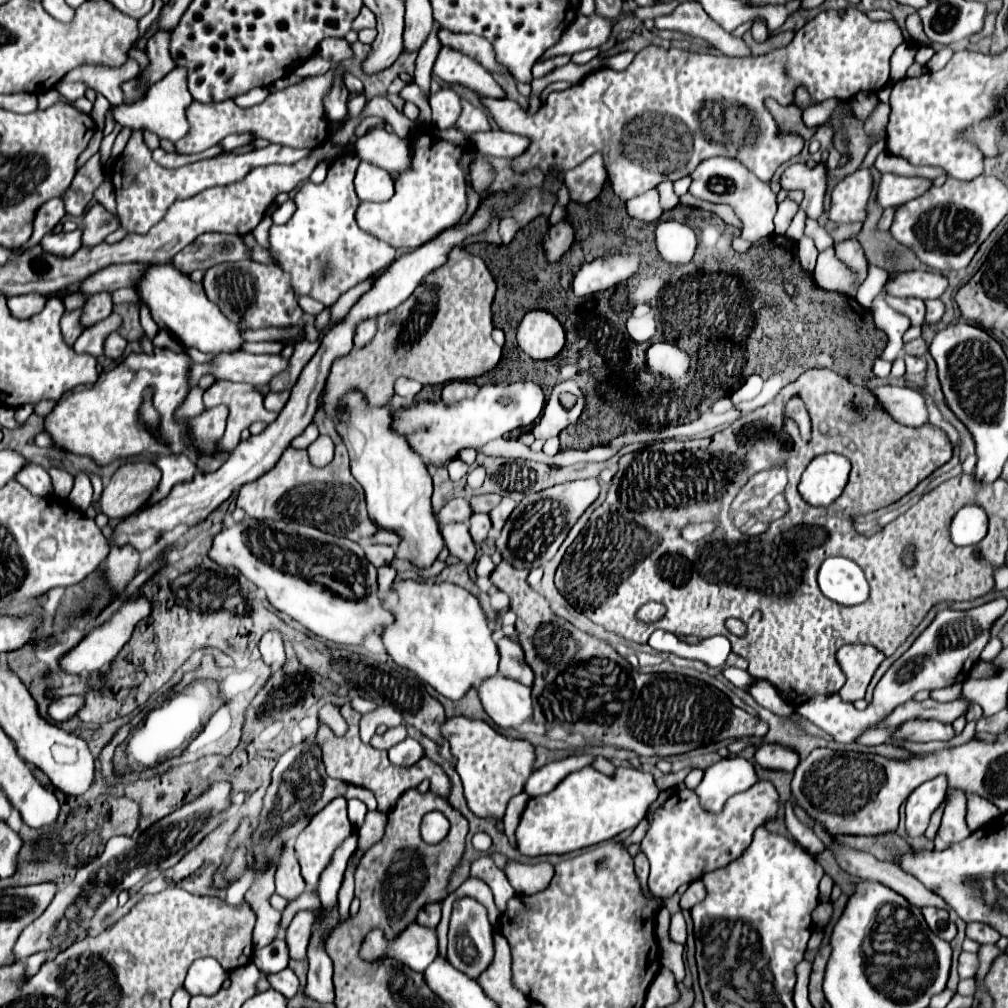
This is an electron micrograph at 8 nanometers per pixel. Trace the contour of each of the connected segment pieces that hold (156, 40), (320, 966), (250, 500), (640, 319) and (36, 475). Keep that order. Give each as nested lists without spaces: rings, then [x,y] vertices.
[[[156,32],[146,42],[146,56],[148,56],[150,64],[146,68],[142,68],[140,74],[136,76],[136,90],[142,96],[148,92],[148,88],[154,82],[158,82],[160,78],[164,78],[176,66],[174,60],[170,58],[168,42],[170,42],[170,32]]]
[[[316,930],[310,940],[310,956],[308,956],[308,984],[304,994],[318,1004],[332,1004],[334,1002],[334,984],[332,984],[332,958],[322,950],[322,934],[324,930]]]
[[[342,440],[336,444],[334,460],[324,468],[314,466],[308,460],[306,450],[296,450],[292,446],[286,448],[282,458],[270,472],[240,488],[236,506],[242,508],[250,518],[284,520],[314,526],[318,530],[334,536],[344,536],[354,542],[362,542],[370,538],[370,534],[376,534],[376,528],[366,514],[364,490],[350,474],[350,458]]]
[[[636,306],[628,318],[628,334],[634,342],[646,342],[656,332],[656,316],[650,306]]]
[[[26,462],[24,468],[18,472],[16,480],[36,496],[50,496],[52,494],[52,484],[50,484],[48,472],[34,462]]]

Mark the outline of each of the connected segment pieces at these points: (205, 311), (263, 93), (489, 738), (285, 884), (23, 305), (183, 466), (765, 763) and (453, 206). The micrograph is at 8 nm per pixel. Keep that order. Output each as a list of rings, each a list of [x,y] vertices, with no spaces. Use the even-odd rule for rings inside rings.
[[[154,264],[146,270],[144,280],[138,286],[140,300],[146,302],[152,310],[154,322],[174,334],[174,338],[182,346],[198,348],[200,352],[206,354],[230,354],[230,352],[240,352],[244,344],[244,330],[236,324],[230,322],[214,302],[210,302],[202,290],[202,284],[192,282],[190,276],[182,274],[170,264]]]
[[[258,87],[245,94],[238,95],[233,100],[241,108],[249,108],[262,103],[269,94],[268,88]]]
[[[462,716],[448,718],[448,722],[442,726],[442,736],[450,742],[452,756],[456,760],[456,772],[460,774],[464,784],[468,808],[478,818],[504,820],[510,798],[524,792],[526,780],[534,770],[534,746],[526,740],[510,740],[498,734],[484,720],[472,720]]]
[[[284,846],[280,854],[280,864],[276,870],[276,894],[280,894],[286,900],[296,900],[304,892],[304,888],[306,888],[306,882],[302,882],[294,848]]]
[[[22,294],[8,298],[8,308],[14,318],[30,318],[38,312],[42,312],[46,304],[46,298],[42,294]]]
[[[178,454],[178,456],[160,456],[156,460],[156,466],[162,470],[162,480],[158,490],[152,494],[150,504],[166,498],[166,494],[170,494],[170,488],[178,482],[186,482],[192,480],[196,474],[196,464],[190,456],[186,454]]]
[[[764,744],[756,750],[754,754],[754,762],[758,766],[762,766],[764,770],[782,770],[782,772],[792,772],[800,758],[794,750],[790,748],[782,748],[776,744]]]
[[[460,98],[460,104],[462,114],[454,126],[446,130],[430,124],[420,126],[416,136],[426,134],[426,138],[410,138],[412,150],[420,156],[412,156],[408,170],[398,174],[398,178],[394,180],[396,194],[390,200],[360,202],[356,210],[356,222],[362,230],[374,234],[394,248],[418,248],[442,230],[460,222],[468,208],[468,188],[472,188],[478,196],[490,190],[496,172],[488,162],[488,156],[474,154],[468,170],[460,166],[460,158],[472,152],[472,136],[490,130],[488,112],[482,106],[474,106],[466,98]]]

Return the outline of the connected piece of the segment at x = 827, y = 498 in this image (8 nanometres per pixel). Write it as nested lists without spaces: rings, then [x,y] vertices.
[[[824,454],[808,464],[798,486],[804,502],[812,506],[830,506],[844,490],[850,474],[850,460],[840,454]]]

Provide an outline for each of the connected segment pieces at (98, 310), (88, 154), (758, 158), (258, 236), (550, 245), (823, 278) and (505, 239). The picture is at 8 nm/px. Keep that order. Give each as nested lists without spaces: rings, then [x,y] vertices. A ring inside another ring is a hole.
[[[102,292],[102,294],[94,294],[86,300],[84,304],[84,314],[82,314],[82,324],[84,326],[92,326],[104,318],[108,318],[112,314],[114,302],[112,302],[112,294],[110,292]]]
[[[98,132],[98,134],[94,134],[94,138],[90,140],[90,144],[88,144],[88,148],[82,152],[82,156],[78,158],[78,166],[82,166],[86,160],[90,160],[96,152],[98,152],[98,146],[100,146],[100,140],[102,140],[102,132]]]
[[[850,6],[844,16],[838,10],[820,12],[814,20],[810,20],[796,32],[790,46],[773,50],[764,56],[722,58],[712,54],[694,54],[686,50],[662,50],[658,46],[648,46],[640,50],[634,62],[622,72],[600,68],[588,74],[578,86],[572,86],[564,92],[552,92],[546,104],[542,104],[534,114],[506,98],[484,98],[484,104],[494,114],[502,130],[516,132],[532,140],[530,148],[524,154],[516,156],[512,164],[516,172],[526,172],[530,166],[540,166],[542,172],[548,172],[552,164],[566,172],[584,162],[594,152],[604,152],[608,180],[614,194],[622,200],[630,200],[648,192],[650,188],[656,188],[664,180],[674,182],[682,176],[692,174],[700,160],[706,160],[710,156],[734,156],[742,158],[742,164],[746,164],[762,182],[770,182],[776,170],[802,150],[804,140],[792,134],[782,136],[776,130],[776,122],[764,108],[764,98],[774,98],[778,104],[790,106],[794,90],[798,86],[807,88],[814,104],[829,98],[848,101],[858,92],[878,92],[890,80],[890,58],[896,46],[900,46],[902,42],[904,36],[894,18],[874,22],[858,8]],[[746,114],[750,114],[752,120],[746,122],[746,130],[744,134],[740,134],[736,124],[738,118],[746,118]],[[704,130],[710,130],[710,138],[704,134]]]
[[[266,214],[261,221],[262,222],[252,231],[252,234],[262,247],[268,249],[268,232],[273,224],[272,219],[270,215]]]
[[[560,222],[556,226],[552,226],[552,230],[548,230],[548,234],[544,236],[544,248],[546,248],[546,256],[550,262],[556,262],[560,260],[568,250],[570,250],[570,244],[574,240],[574,232],[570,228],[570,224],[566,222]]]
[[[832,248],[818,254],[814,282],[824,290],[832,290],[850,298],[856,298],[856,292],[858,292],[856,274],[842,260],[838,260]]]
[[[502,218],[500,220],[500,236],[502,236],[502,244],[510,244],[514,240],[514,236],[520,230],[520,222],[516,222],[514,218]]]

